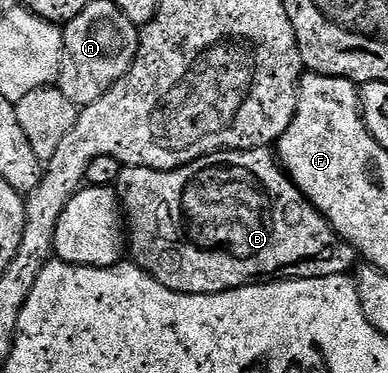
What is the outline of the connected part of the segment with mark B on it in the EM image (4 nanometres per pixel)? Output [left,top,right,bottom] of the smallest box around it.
[117,147,356,296]

